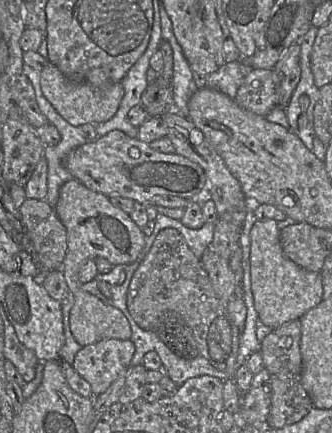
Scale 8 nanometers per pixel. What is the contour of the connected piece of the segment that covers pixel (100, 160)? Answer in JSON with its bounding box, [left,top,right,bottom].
[65,130,208,204]

